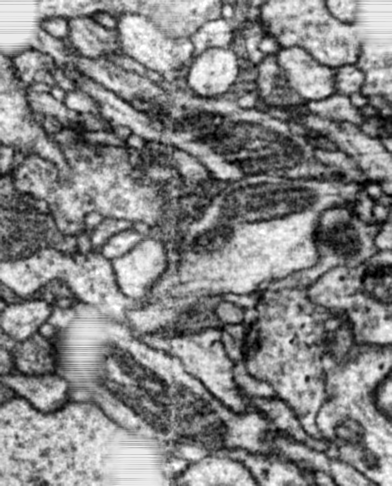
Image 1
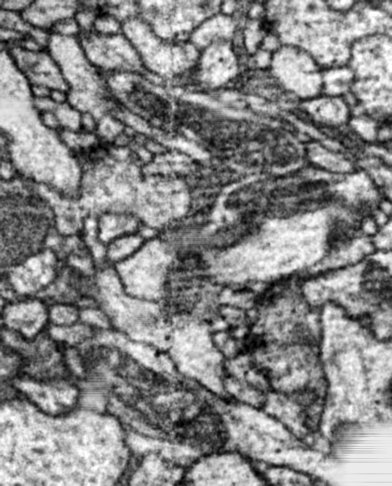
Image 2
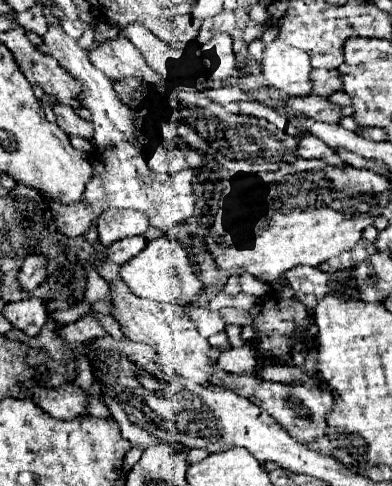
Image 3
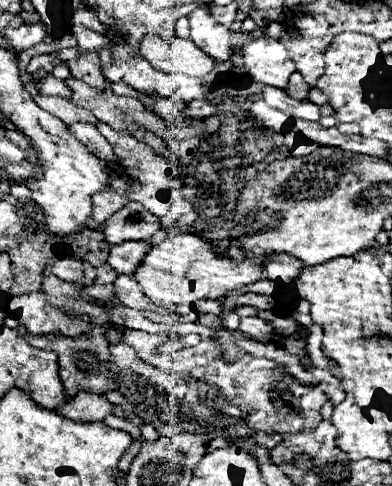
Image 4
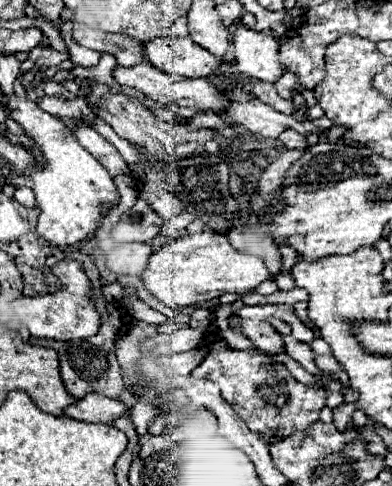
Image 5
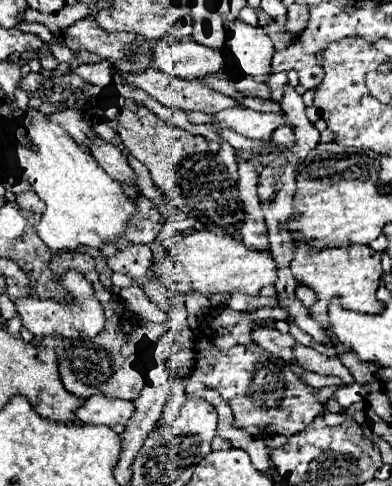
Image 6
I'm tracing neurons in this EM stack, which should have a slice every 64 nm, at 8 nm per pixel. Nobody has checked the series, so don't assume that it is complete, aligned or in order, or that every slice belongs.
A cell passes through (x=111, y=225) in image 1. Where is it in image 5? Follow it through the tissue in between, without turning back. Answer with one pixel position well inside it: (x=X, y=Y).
(x=140, y=225)

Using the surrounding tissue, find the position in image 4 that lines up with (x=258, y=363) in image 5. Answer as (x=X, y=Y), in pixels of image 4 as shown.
(x=258, y=363)

